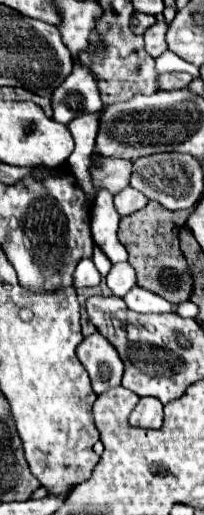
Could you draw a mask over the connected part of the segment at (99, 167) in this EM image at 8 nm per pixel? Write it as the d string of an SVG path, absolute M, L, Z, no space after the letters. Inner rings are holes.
M93 154L91 180L93 180L95 192L109 190L111 194L119 194L123 188L129 186L129 176L131 176L131 162L129 160ZM93 160L97 160L97 162L93 162Z

